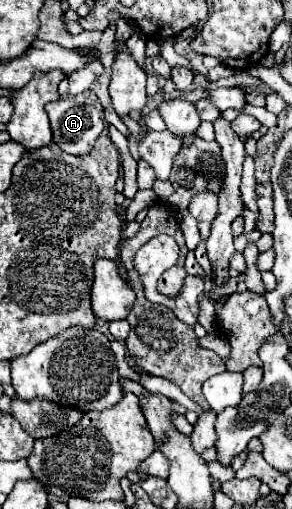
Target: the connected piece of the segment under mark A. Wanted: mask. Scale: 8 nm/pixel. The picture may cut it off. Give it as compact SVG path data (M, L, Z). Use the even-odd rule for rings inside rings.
M60 97L46 105L54 143L70 155L84 155L92 151L96 137L104 129L102 113L88 103L76 103L70 97Z

